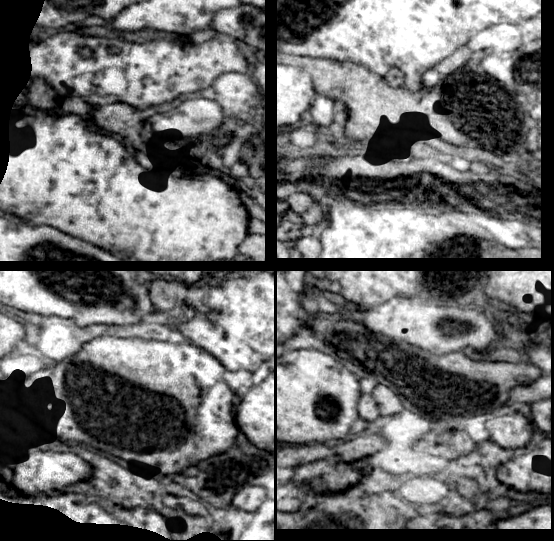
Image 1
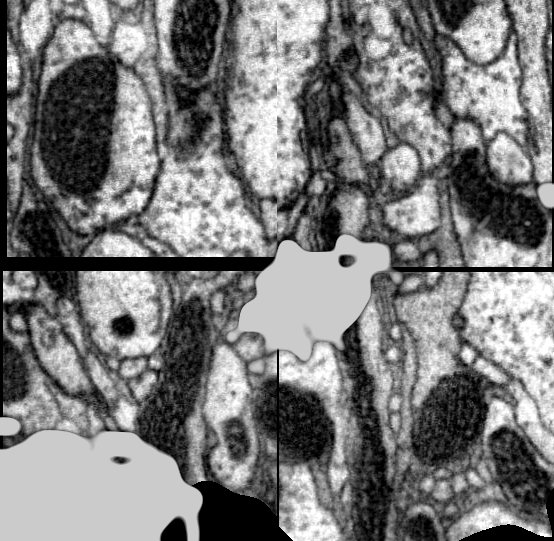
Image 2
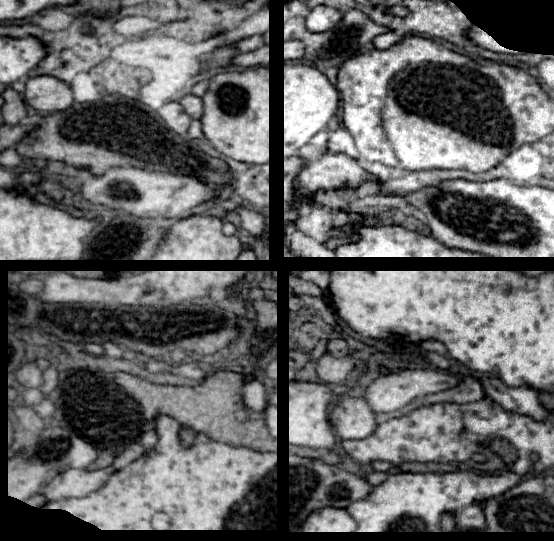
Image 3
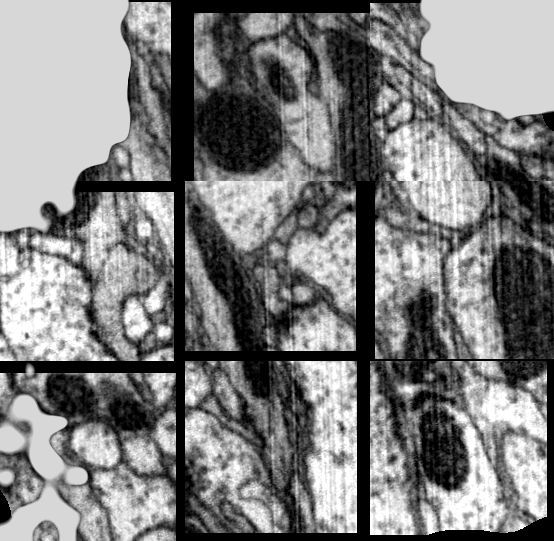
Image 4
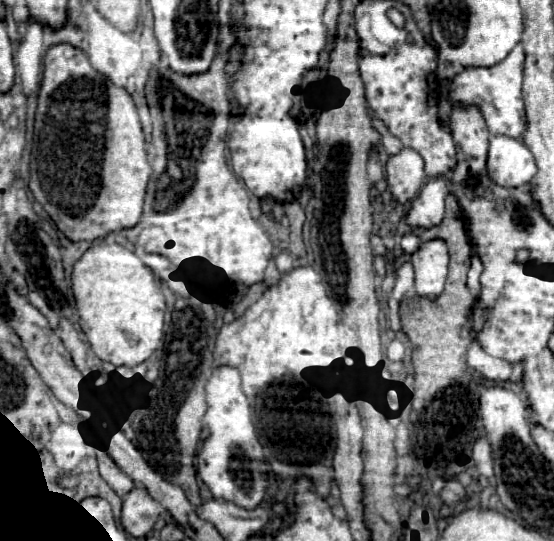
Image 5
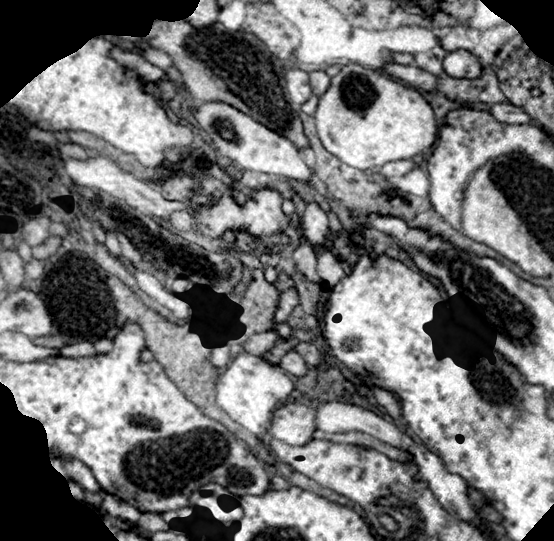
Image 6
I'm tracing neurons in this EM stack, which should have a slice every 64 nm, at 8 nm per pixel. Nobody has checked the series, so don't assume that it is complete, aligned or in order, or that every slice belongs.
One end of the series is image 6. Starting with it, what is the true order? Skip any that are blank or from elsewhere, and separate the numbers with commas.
6, 3, 1, 2, 4, 5

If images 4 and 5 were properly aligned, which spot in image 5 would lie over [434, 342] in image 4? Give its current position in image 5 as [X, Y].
[175, 145]

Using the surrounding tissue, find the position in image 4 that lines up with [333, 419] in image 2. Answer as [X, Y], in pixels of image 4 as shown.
[202, 147]

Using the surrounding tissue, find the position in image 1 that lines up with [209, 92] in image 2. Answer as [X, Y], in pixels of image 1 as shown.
[129, 277]

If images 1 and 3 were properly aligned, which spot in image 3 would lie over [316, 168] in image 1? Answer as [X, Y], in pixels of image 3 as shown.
[262, 342]

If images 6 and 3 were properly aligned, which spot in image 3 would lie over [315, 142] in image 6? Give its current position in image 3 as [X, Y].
[218, 162]

